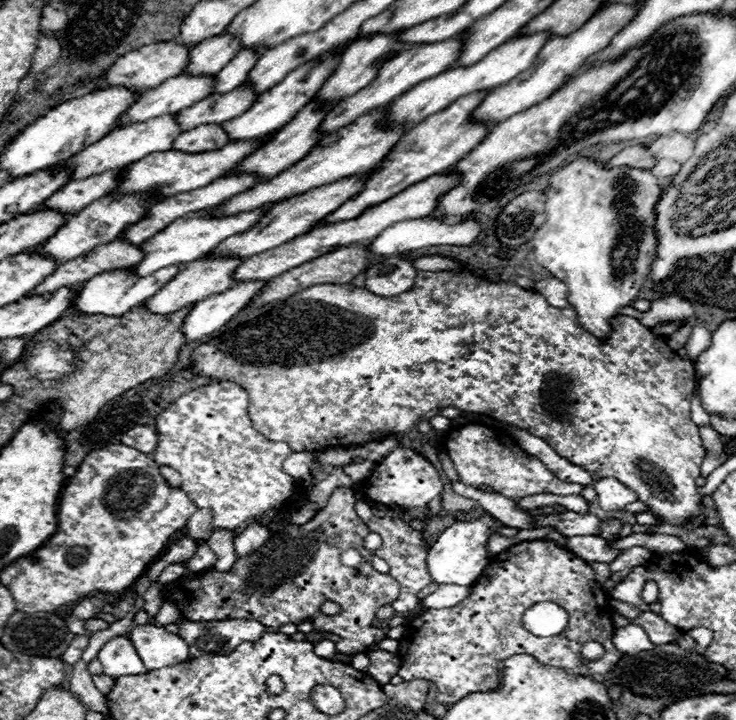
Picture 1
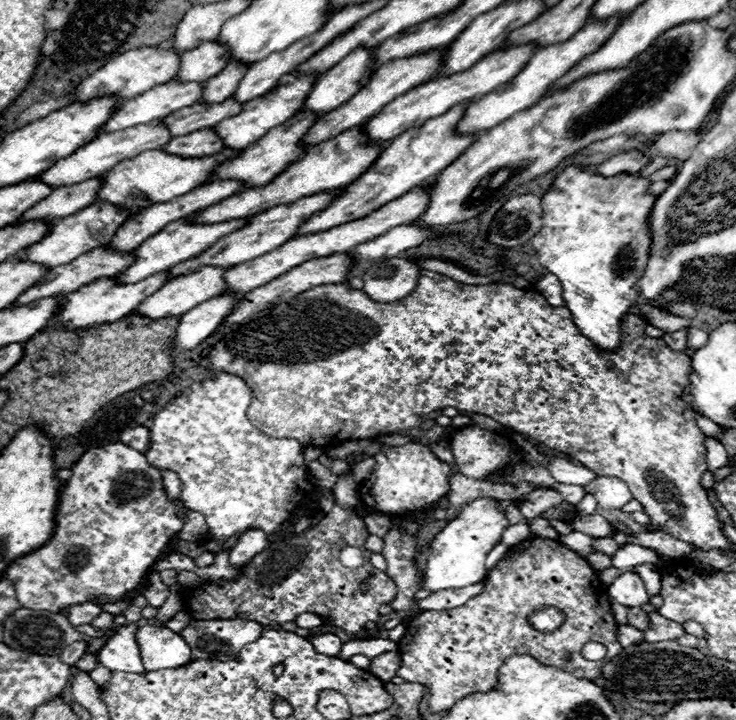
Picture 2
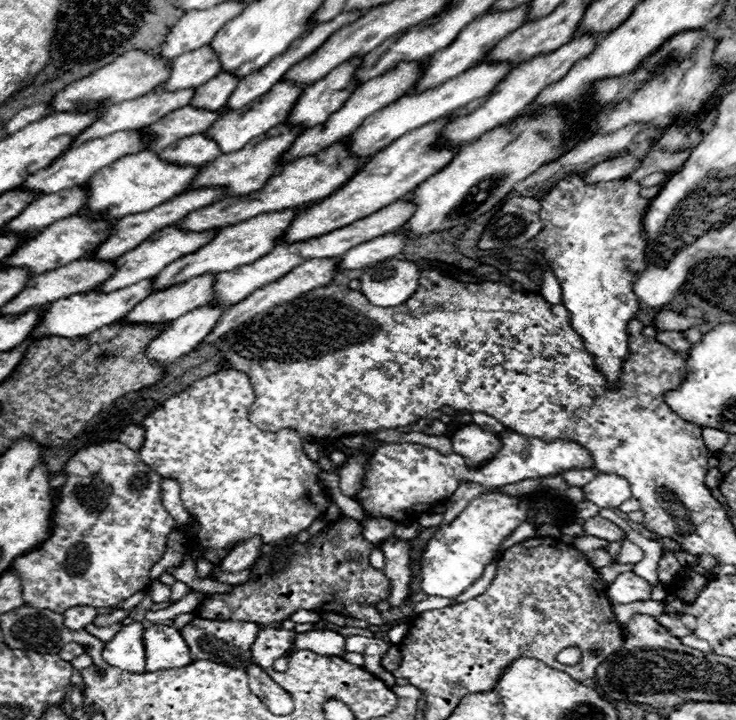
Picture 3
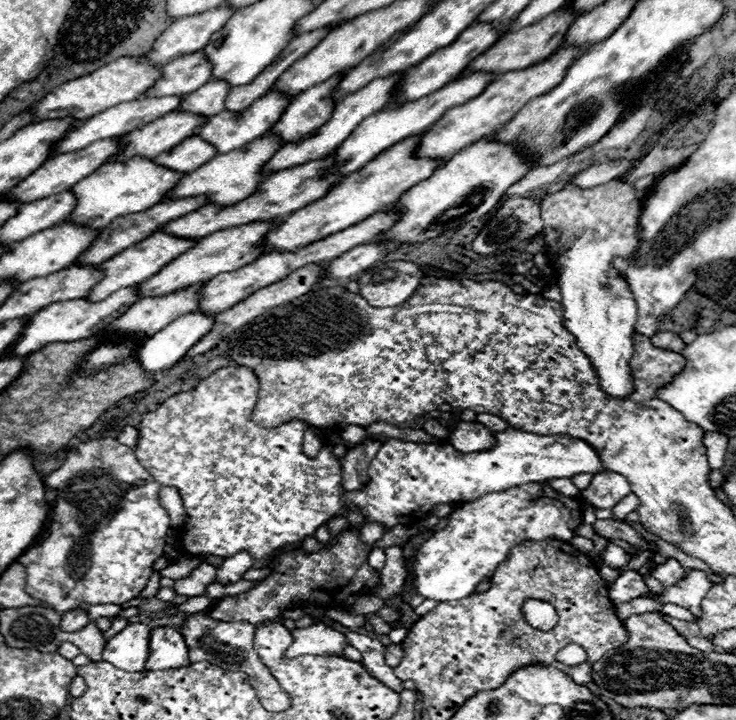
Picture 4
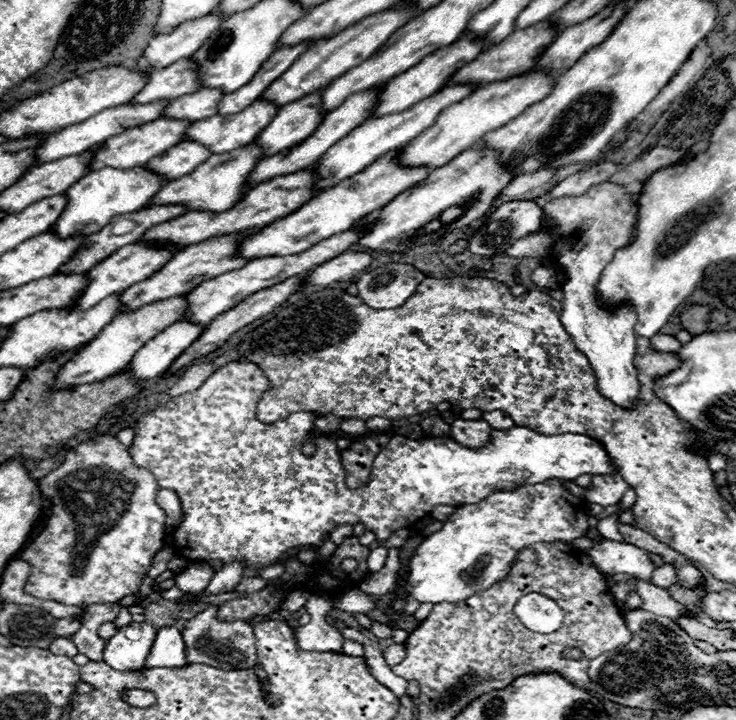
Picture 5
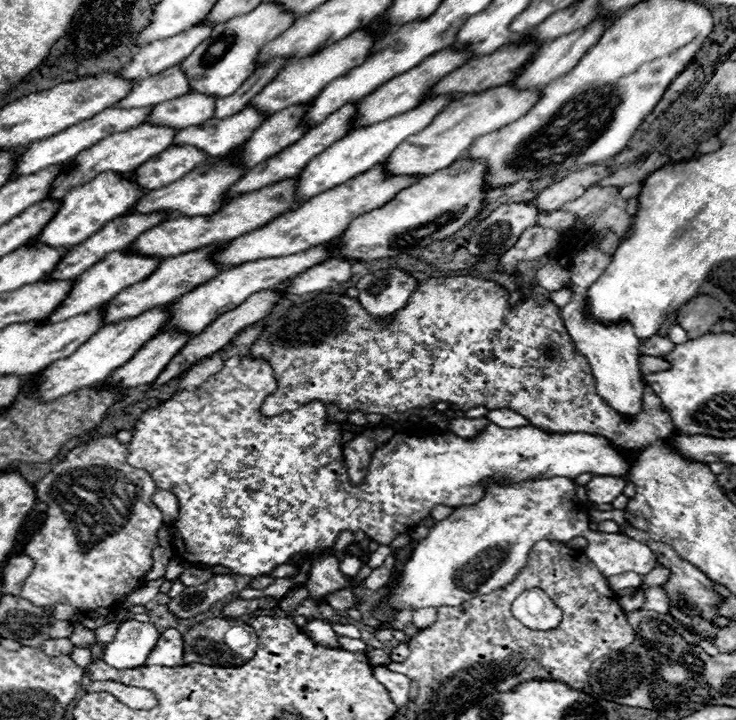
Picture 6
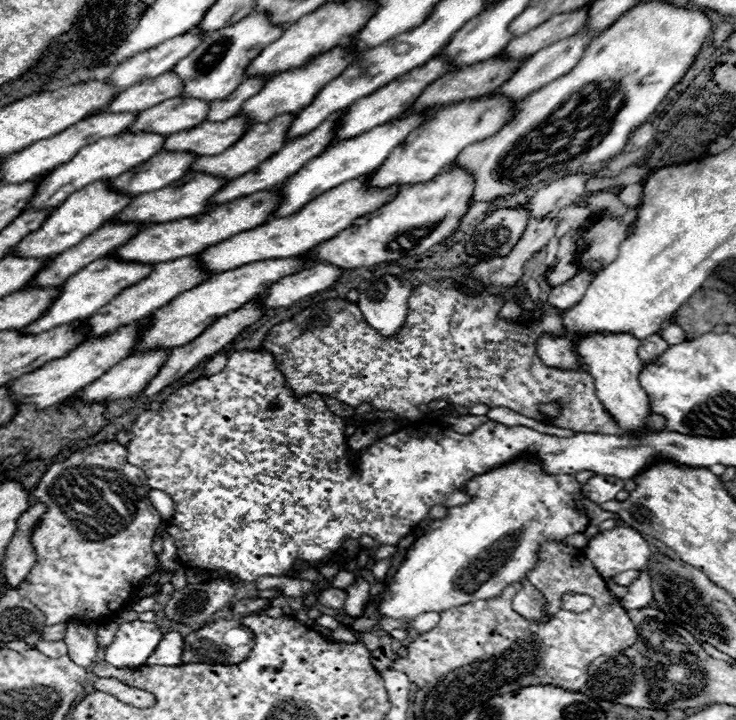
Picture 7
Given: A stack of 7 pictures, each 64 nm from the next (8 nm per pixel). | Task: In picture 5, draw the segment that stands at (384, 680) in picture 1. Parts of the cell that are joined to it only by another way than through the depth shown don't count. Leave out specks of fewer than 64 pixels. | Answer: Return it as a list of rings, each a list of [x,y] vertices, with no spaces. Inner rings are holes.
[[[394,644],[394,646],[390,646],[390,648],[384,652],[384,660],[386,660],[388,666],[400,664],[404,658],[406,658],[406,648],[404,648],[404,644]]]

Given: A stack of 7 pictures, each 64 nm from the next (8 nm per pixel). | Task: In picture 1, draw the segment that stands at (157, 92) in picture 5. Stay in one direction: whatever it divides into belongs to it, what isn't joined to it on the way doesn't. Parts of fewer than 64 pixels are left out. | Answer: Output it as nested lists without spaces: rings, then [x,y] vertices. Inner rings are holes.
[[[220,34],[218,38],[208,38],[198,46],[192,46],[188,52],[188,64],[184,74],[188,76],[214,76],[218,74],[236,54],[240,46],[238,40],[230,40],[228,34]]]

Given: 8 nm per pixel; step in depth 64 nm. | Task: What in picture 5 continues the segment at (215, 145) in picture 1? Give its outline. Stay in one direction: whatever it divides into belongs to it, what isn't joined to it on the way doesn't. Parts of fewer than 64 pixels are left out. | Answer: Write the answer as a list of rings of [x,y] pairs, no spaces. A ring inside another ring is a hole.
[[[180,142],[178,146],[174,146],[174,150],[168,150],[166,154],[148,162],[146,168],[172,182],[190,174],[192,170],[196,170],[198,164],[206,162],[208,158],[210,158],[210,150],[202,150],[202,146],[194,146],[194,142]]]

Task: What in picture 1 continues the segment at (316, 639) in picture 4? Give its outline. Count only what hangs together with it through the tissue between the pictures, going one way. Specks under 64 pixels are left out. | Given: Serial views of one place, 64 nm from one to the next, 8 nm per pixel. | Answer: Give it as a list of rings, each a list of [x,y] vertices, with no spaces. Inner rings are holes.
[[[320,640],[320,642],[316,642],[314,644],[314,652],[318,654],[318,656],[322,656],[322,658],[334,658],[334,654],[336,654],[336,642],[332,642],[332,640]]]

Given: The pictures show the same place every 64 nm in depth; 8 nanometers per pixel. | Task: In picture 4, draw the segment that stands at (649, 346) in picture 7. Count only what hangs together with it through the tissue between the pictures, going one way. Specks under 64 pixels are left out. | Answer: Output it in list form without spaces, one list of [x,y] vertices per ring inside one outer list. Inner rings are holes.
[[[658,332],[654,334],[654,338],[650,338],[654,346],[664,348],[664,350],[672,350],[672,352],[680,352],[686,344],[682,342],[682,338],[674,332]]]

